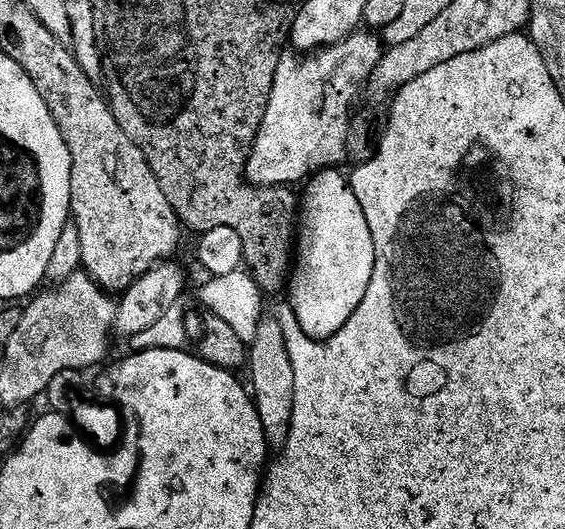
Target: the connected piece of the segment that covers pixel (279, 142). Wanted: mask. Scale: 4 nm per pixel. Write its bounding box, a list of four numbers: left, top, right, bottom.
[245,41,377,186]

